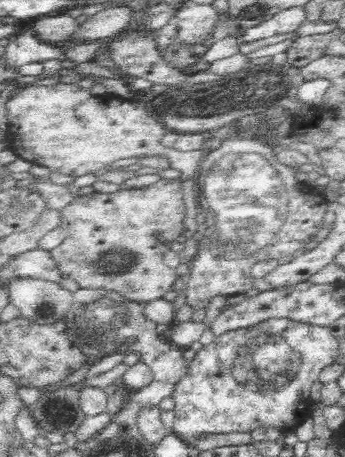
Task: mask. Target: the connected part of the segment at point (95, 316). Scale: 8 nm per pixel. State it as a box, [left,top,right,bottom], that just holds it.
[63,288,189,384]

